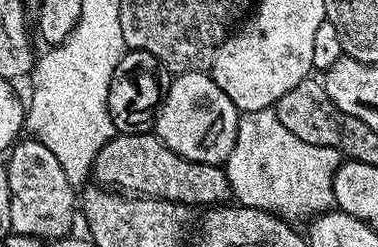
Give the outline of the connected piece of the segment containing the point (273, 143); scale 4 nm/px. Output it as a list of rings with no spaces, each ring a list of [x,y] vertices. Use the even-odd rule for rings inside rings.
[[[271,108],[241,116],[236,128],[236,142],[226,162],[226,172],[232,188],[232,197],[241,205],[271,211],[291,210],[296,213],[302,209],[316,213],[327,210],[333,204],[331,190],[326,182],[341,161],[340,150],[311,145],[290,135],[290,131],[286,131],[286,127],[282,127],[282,123],[276,118],[275,108]]]

